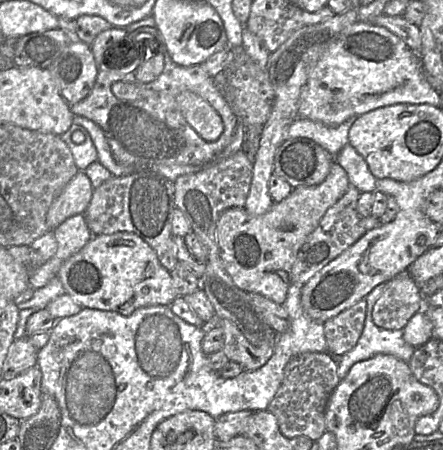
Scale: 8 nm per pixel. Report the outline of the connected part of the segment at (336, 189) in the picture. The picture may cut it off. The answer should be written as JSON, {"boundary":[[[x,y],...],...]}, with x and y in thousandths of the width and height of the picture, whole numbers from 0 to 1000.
{"boundary":[[[754,358],[740,391],[725,409],[664,418],[643,442],[619,449],[614,460],[591,478],[567,478],[553,460],[510,464],[490,493],[488,518],[499,578],[530,633],[560,651],[580,651],[625,676],[639,676],[659,631],[657,598],[677,551],[718,502],[740,462],[779,431],[786,416],[781,382]]]}

